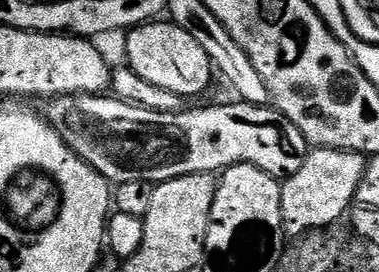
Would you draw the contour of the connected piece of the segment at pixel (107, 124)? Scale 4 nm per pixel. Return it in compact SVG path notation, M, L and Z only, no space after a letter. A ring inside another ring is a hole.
M108 93L99 95L57 95L43 104L43 118L66 141L66 145L86 165L90 165L109 184L126 181L146 181L150 184L165 183L174 177L194 173L223 172L225 167L235 163L248 163L262 169L267 175L287 177L298 173L306 161L310 144L304 134L285 115L265 105L256 107L253 103L235 101L225 107L196 107L182 111L155 111L142 109L138 105L123 103Z

